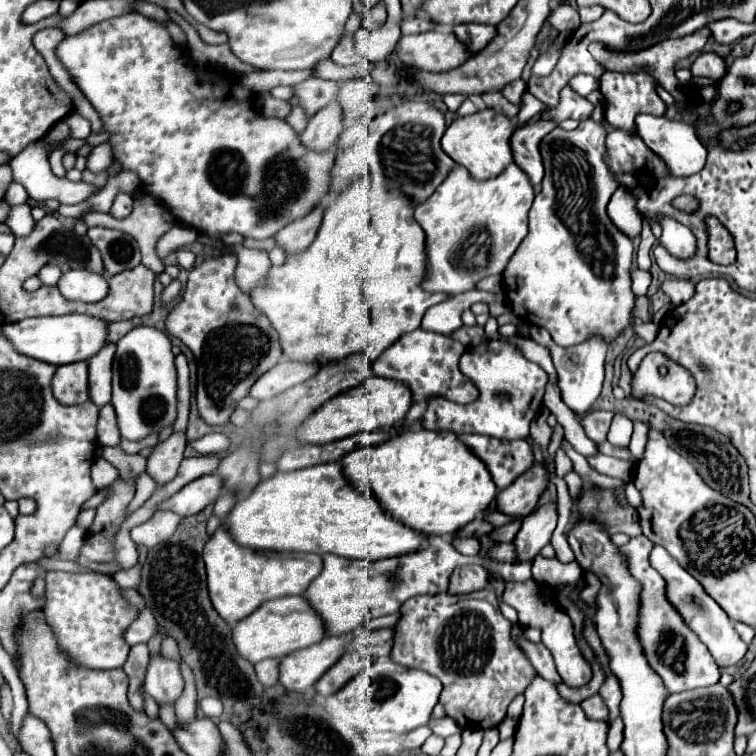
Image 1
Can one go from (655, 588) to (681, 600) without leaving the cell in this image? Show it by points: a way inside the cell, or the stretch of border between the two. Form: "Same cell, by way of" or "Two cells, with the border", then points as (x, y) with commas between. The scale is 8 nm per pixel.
Two cells, with the border (650, 562), (651, 567), (656, 569), (657, 573), (660, 573), (661, 577), (665, 580), (666, 598), (688, 627)

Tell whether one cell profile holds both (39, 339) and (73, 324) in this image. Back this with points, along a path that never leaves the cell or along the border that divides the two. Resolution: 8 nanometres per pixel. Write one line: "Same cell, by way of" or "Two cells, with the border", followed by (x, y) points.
Same cell, by way of (58, 332)

